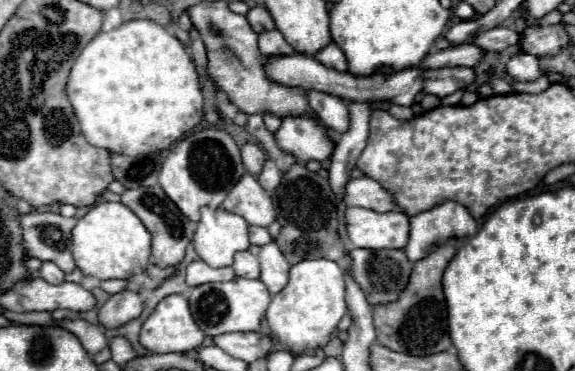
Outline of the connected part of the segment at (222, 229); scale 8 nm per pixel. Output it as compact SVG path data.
M202 208L192 244L206 264L214 268L232 266L234 254L250 246L248 222L224 208Z

